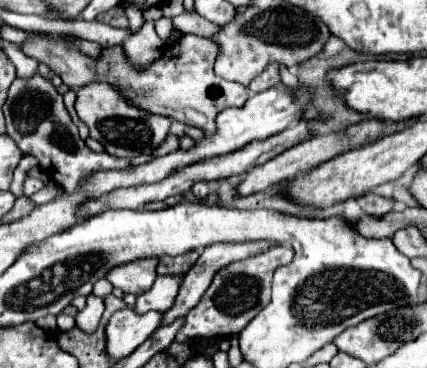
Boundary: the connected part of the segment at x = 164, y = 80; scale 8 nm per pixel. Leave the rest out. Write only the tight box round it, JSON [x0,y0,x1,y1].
[23,33,249,131]

